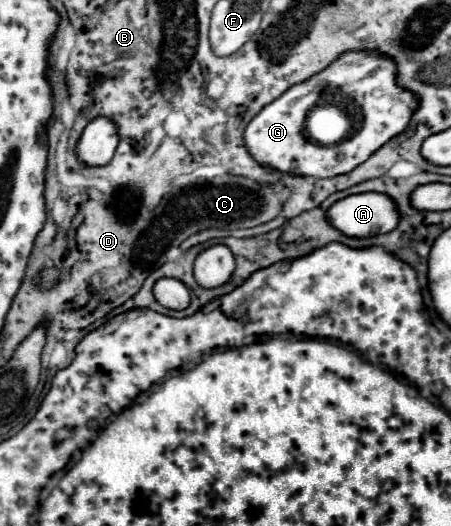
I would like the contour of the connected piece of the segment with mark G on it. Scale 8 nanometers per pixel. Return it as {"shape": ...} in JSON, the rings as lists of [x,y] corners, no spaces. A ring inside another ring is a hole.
{"shape":[[[347,50],[325,70],[291,86],[285,94],[267,104],[249,122],[245,142],[253,158],[269,168],[287,174],[333,178],[351,172],[385,142],[401,134],[409,126],[417,106],[419,98],[411,90],[405,90],[397,84],[397,64],[391,56],[375,50]],[[317,104],[333,104],[347,114],[351,120],[347,140],[321,146],[303,136],[307,112]]]}

